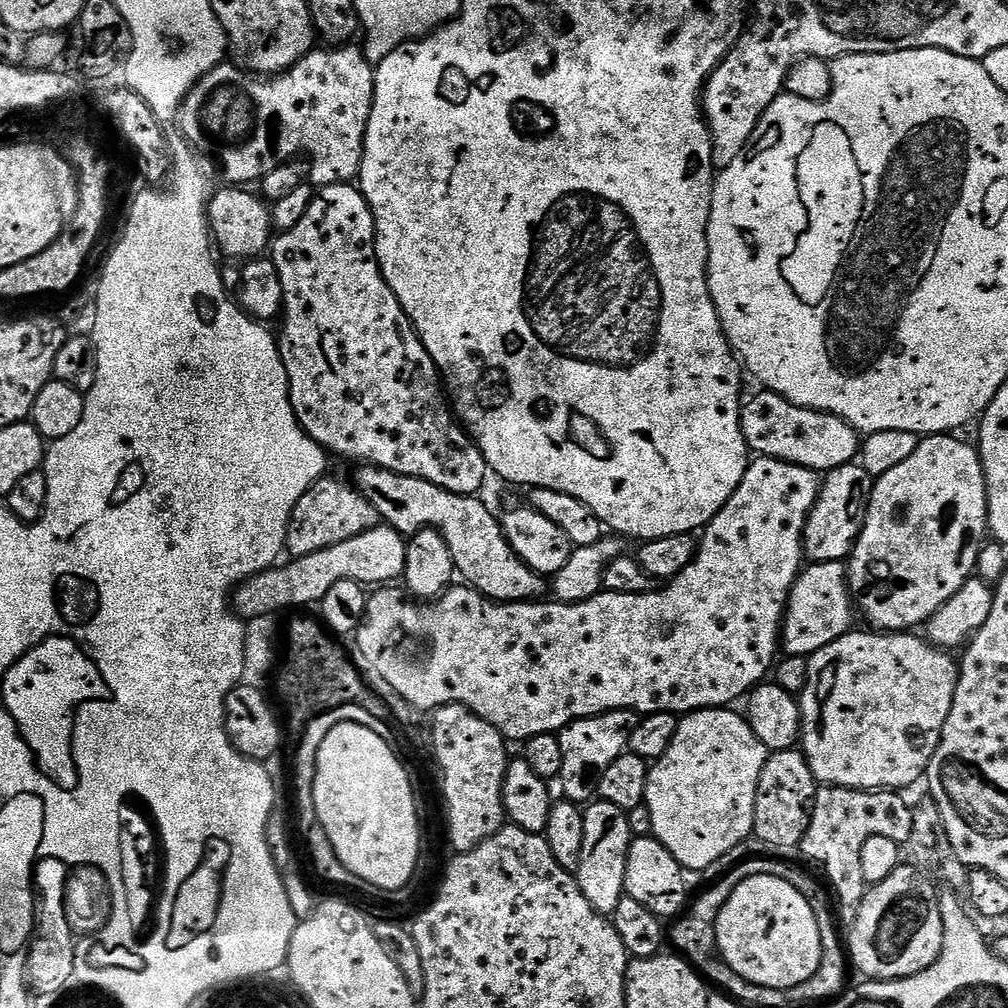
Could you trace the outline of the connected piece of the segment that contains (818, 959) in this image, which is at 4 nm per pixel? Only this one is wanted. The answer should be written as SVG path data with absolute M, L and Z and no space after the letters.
M751 876L746 878L726 898L726 906L718 914L716 946L724 963L754 986L770 990L786 991L790 986L802 986L818 970L822 962L822 934L818 930L818 918L810 910L810 902L798 894L798 890L783 876Z

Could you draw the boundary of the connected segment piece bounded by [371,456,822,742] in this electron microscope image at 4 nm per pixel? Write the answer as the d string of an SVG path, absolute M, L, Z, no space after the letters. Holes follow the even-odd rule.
M760 456L749 463L746 474L738 486L738 490L726 502L723 510L716 515L711 524L703 529L702 535L698 540L696 558L686 566L686 570L679 572L673 580L667 581L663 585L664 592L653 590L642 594L618 594L617 592L600 591L597 596L591 596L588 600L583 600L577 604L562 604L551 602L552 604L540 604L544 602L496 602L487 599L481 592L477 592L471 586L464 588L449 587L448 591L437 596L432 603L417 602L409 598L403 591L396 589L396 586L384 586L371 593L374 604L378 604L378 638L384 642L390 642L390 646L396 650L410 652L412 660L430 660L434 652L434 644L438 644L442 650L448 650L448 656L452 656L452 682L454 682L454 698L456 704L461 704L463 708L468 708L476 716L480 716L490 726L498 729L509 741L517 740L523 742L538 734L547 732L559 733L560 729L572 724L575 720L600 716L603 712L613 712L628 708L637 714L647 714L650 712L675 712L677 714L687 714L698 712L702 708L722 708L735 705L735 700L747 697L748 693L765 679L764 676L773 671L777 663L776 648L782 644L782 625L784 622L784 609L788 606L788 595L792 592L792 587L796 577L802 571L805 563L804 554L804 527L808 521L808 515L812 513L814 502L820 493L822 480L815 472L809 468L803 468L797 464L788 464L785 460L773 460L770 456ZM452 638L452 646L444 646Z

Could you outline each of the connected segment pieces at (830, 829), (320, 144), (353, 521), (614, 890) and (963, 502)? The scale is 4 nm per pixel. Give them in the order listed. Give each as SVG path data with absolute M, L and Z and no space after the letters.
M817 787L810 826L802 838L799 851L804 852L806 859L824 867L830 888L832 883L831 891L838 905L841 925L850 926L856 921L860 903L864 901L866 885L858 871L858 857L866 838L890 838L902 846L909 843L913 829L913 805L907 804L900 796L903 795L896 790Z
M328 46L323 49L325 52L313 50L286 71L273 75L271 78L265 78L260 74L245 72L243 68L232 62L219 64L217 68L209 68L208 73L192 85L192 89L185 95L180 103L176 114L175 123L180 124L180 132L185 136L187 143L191 145L197 153L205 157L213 156L220 163L220 168L224 171L224 176L229 185L232 186L252 186L264 179L264 176L270 175L276 167L282 167L288 161L295 161L300 156L299 152L305 152L312 159L310 162L310 180L313 185L323 186L325 184L347 184L355 181L360 175L360 163L364 153L364 135L366 126L370 122L370 110L374 102L374 86L376 85L376 73L374 65L367 60L363 51L356 46Z
M325 474L315 480L302 498L298 498L292 517L288 519L286 552L289 557L318 554L318 550L338 546L338 542L346 542L346 538L358 538L358 534L366 534L366 530L381 523L380 511L361 494L359 488L349 481L348 484Z
M597 799L583 809L582 854L574 873L586 902L601 914L610 914L624 896L626 854L633 842L628 814L610 802Z
M941 434L939 436L926 436L919 441L917 449L906 462L901 462L892 470L887 470L872 485L872 494L868 497L868 513L866 522L862 526L862 534L856 539L856 545L852 547L852 554L846 561L848 574L848 594L852 603L869 620L871 627L883 630L885 633L902 632L905 630L916 630L919 626L927 625L941 606L948 601L968 580L973 579L976 563L980 560L980 547L984 544L984 536L989 535L988 530L988 487L984 477L984 467L980 461L980 453L975 447L972 448L964 440L955 440L952 434Z

